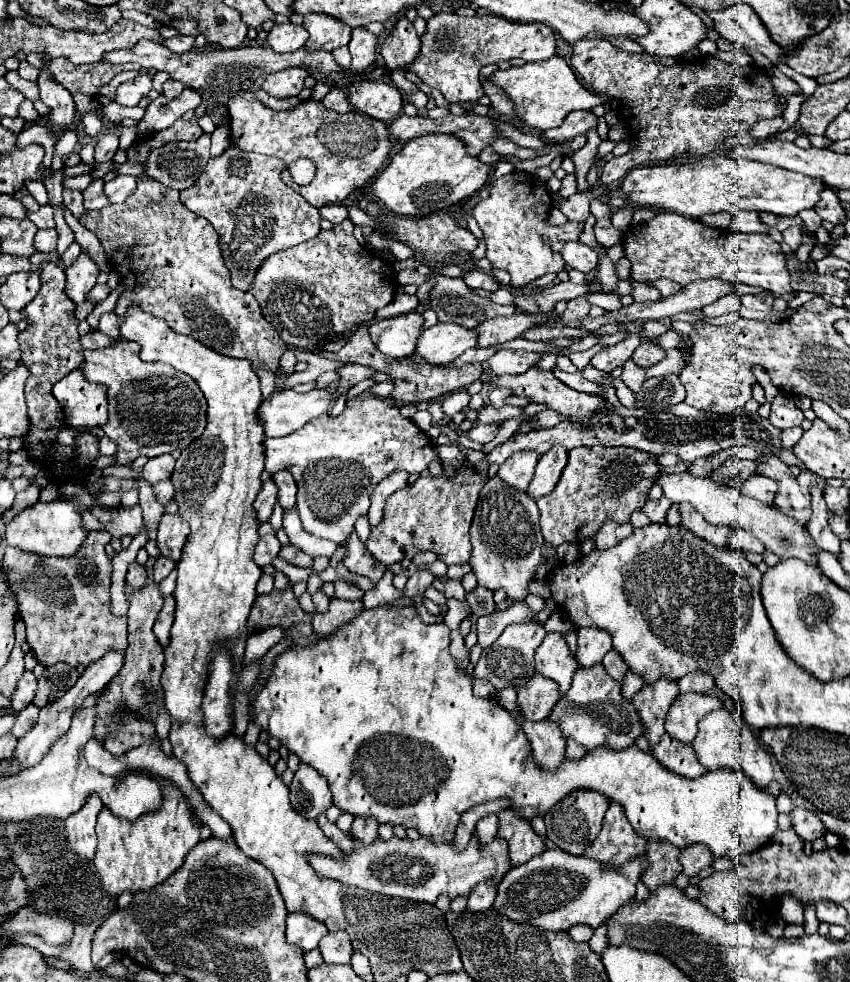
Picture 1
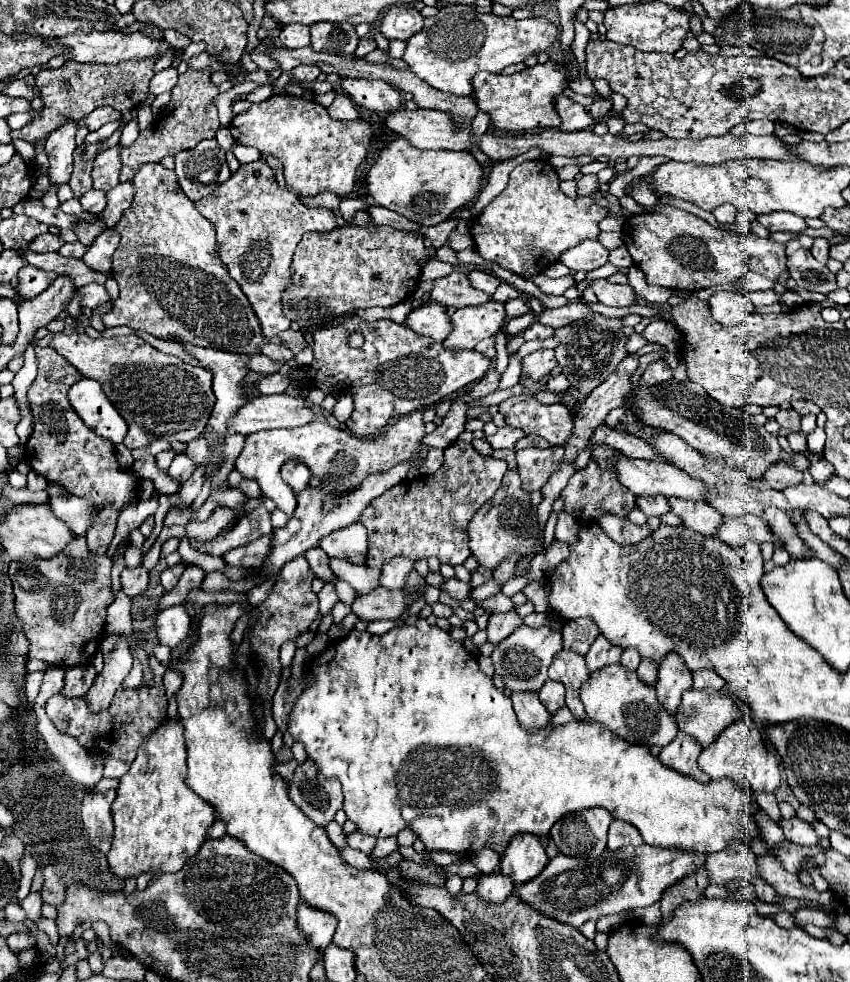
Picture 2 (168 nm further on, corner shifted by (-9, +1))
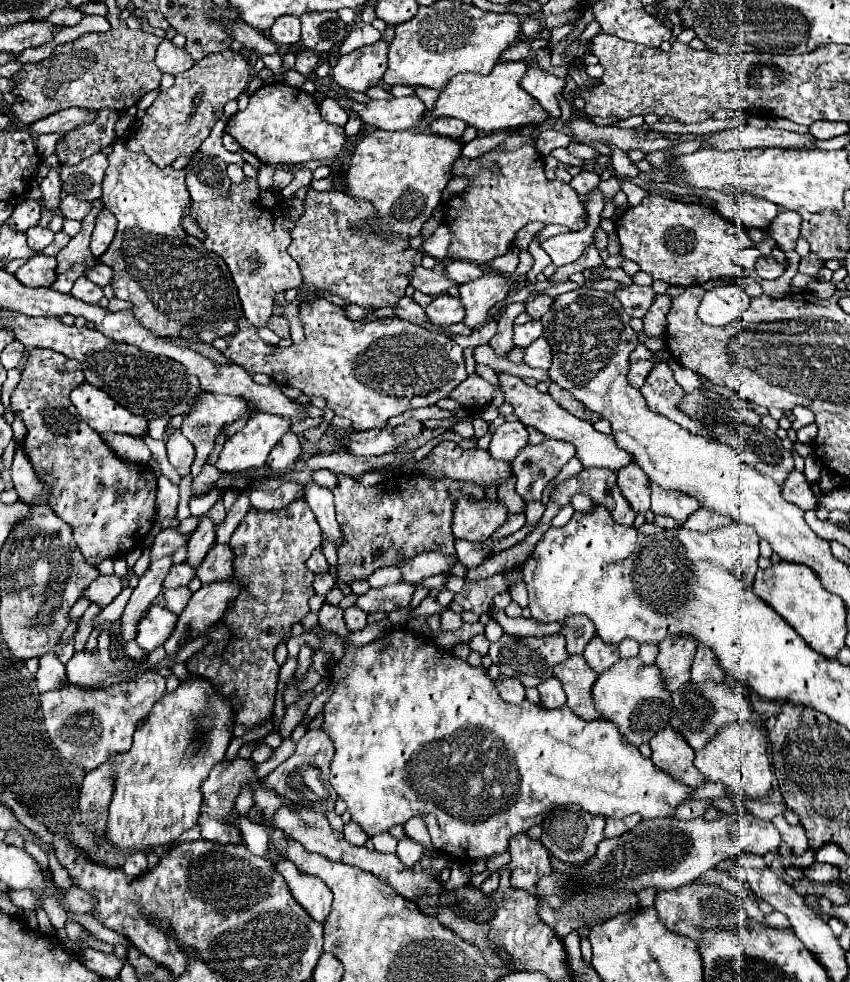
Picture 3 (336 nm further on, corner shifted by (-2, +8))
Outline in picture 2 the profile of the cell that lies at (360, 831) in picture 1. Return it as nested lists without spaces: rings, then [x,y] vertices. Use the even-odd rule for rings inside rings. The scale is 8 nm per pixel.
[[[353,831],[351,835],[347,835],[347,845],[351,845],[353,849],[359,849],[359,851],[363,851],[363,853],[371,853],[373,851],[373,847],[375,847],[375,837],[373,835],[367,835],[367,833],[363,833],[363,831]]]

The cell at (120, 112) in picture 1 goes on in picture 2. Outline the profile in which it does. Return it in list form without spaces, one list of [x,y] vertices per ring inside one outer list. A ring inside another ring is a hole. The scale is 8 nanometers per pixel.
[[[97,107],[91,115],[87,115],[85,121],[79,121],[79,125],[87,125],[89,131],[97,131],[109,121],[119,121],[119,111],[113,107]]]

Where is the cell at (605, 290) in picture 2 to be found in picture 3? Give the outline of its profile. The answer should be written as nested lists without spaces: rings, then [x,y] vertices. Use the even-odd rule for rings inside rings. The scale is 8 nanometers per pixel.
[[[632,284],[632,286],[624,286],[620,292],[614,294],[622,304],[624,304],[624,310],[634,316],[634,318],[644,318],[644,314],[648,312],[648,308],[652,306],[654,302],[654,288],[652,286],[638,286],[638,284]]]

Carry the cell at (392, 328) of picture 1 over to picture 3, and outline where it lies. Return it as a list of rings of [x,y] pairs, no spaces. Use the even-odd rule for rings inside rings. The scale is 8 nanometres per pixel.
[[[440,294],[434,298],[430,306],[426,306],[426,314],[434,324],[454,324],[464,320],[466,310],[460,298],[452,298],[450,294]]]

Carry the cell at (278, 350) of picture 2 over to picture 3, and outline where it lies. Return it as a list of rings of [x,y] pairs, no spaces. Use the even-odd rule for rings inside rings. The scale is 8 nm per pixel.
[[[248,178],[244,184],[232,184],[232,192],[226,200],[210,200],[204,204],[192,204],[192,212],[206,232],[204,246],[228,264],[246,318],[256,326],[266,326],[272,316],[274,296],[282,290],[298,288],[302,274],[296,260],[286,252],[290,244],[290,232],[286,228],[288,216],[278,192],[262,190],[256,180]]]

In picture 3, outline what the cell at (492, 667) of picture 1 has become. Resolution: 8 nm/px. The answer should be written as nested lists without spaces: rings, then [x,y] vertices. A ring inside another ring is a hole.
[[[504,634],[498,642],[490,644],[488,656],[500,668],[502,676],[516,678],[526,688],[532,688],[532,686],[538,686],[540,682],[546,682],[548,678],[554,676],[554,666],[562,664],[568,658],[568,650],[566,650],[566,638],[562,634],[542,636],[542,638],[538,638],[538,636],[520,638],[520,636]]]

